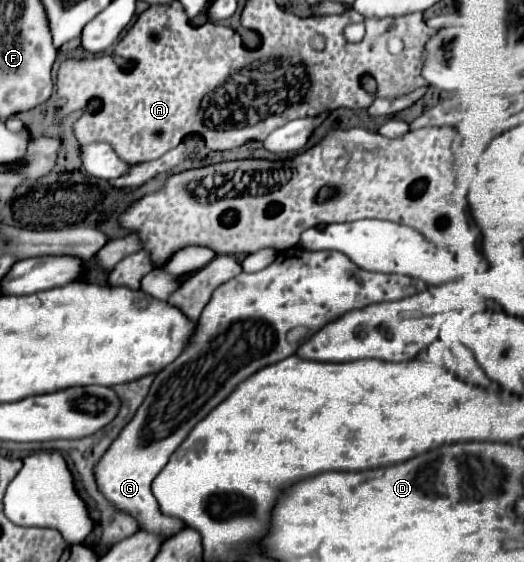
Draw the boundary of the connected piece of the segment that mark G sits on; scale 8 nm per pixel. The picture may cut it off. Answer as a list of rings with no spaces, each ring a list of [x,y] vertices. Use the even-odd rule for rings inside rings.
[[[301,246],[279,252],[275,262],[261,272],[241,272],[231,278],[231,282],[225,282],[213,292],[181,356],[155,376],[149,394],[133,420],[119,432],[103,458],[95,464],[93,476],[99,492],[115,510],[135,516],[139,530],[153,532],[163,540],[179,534],[185,528],[185,522],[161,512],[151,492],[151,484],[191,428],[223,402],[239,382],[263,366],[295,354],[301,338],[311,338],[327,322],[353,308],[399,300],[425,288],[423,282],[399,274],[361,270],[359,278],[359,266],[345,254],[335,250],[311,252]]]

